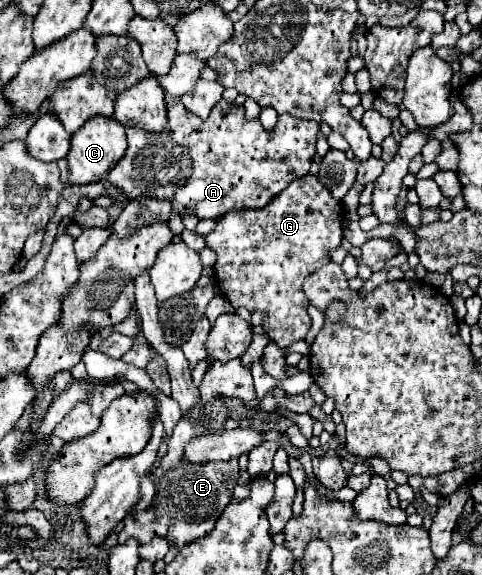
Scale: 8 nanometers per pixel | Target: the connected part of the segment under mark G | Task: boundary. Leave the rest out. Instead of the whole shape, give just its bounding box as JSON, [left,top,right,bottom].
[206,173,342,349]

